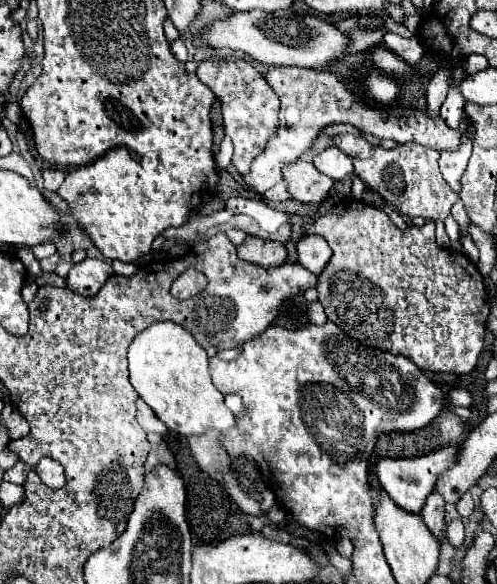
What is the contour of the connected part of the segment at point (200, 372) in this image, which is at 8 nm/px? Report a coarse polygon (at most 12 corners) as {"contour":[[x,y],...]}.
{"contour":[[162,321],[128,349],[130,383],[190,437],[232,429],[208,355]]}

